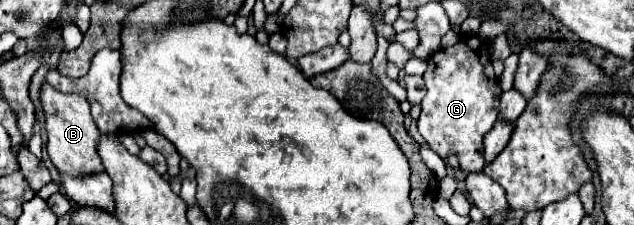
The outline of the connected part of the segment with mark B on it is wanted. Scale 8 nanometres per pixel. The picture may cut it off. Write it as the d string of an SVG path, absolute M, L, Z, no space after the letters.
M42 83L40 103L46 117L46 135L48 135L46 149L56 169L70 175L88 175L88 173L104 171L102 161L96 153L100 131L90 115L90 103L82 95L60 93L50 83Z

